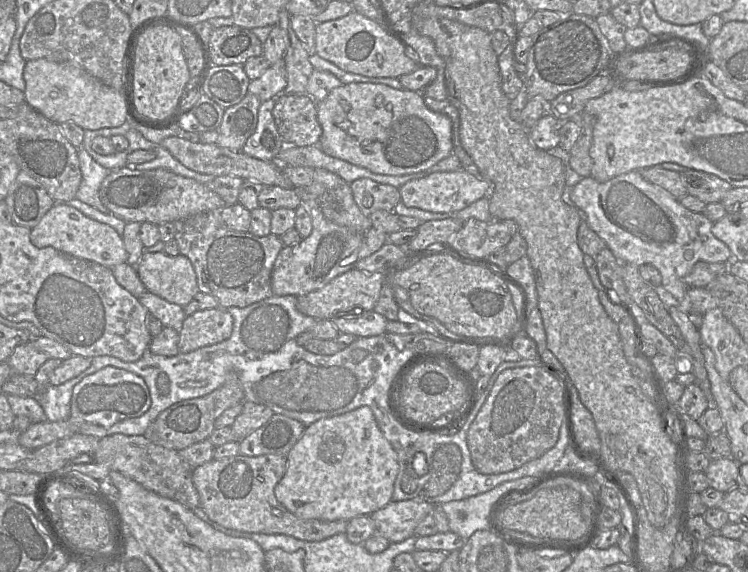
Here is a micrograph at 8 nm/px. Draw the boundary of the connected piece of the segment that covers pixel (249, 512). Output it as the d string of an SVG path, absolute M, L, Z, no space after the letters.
M239 454L233 457L212 459L193 470L193 483L199 493L201 508L215 523L229 530L244 533L283 534L307 542L318 542L337 534L345 534L347 521L303 520L296 517L281 505L275 496L275 487L287 470L287 456L266 454L261 456L245 456Z

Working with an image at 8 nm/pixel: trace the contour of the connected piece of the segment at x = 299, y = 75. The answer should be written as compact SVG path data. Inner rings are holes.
M287 9L279 13L277 25L282 30L283 40L286 45L284 62L286 66L286 87L285 94L307 95L306 87L308 78L313 71L313 66L309 62L309 54L302 42L298 39L290 24L291 15Z

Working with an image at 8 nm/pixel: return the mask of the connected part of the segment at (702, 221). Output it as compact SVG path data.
M633 170L605 182L599 182L592 176L577 179L570 188L570 197L584 212L589 227L604 240L606 246L621 263L634 266L647 264L655 267L662 277L660 291L668 300L680 307L686 307L688 288L684 283L684 277L697 262L729 263L732 260L730 249L713 235L713 223L703 213L685 208L680 200L667 190L645 180L641 170Z

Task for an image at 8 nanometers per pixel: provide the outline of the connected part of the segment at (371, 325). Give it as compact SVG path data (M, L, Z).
M374 310L362 311L331 319L339 332L361 337L379 336L386 333L387 319Z

